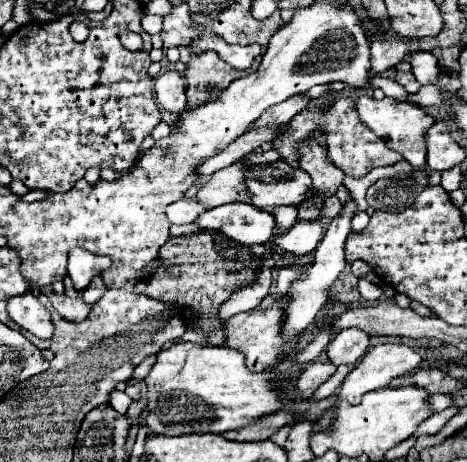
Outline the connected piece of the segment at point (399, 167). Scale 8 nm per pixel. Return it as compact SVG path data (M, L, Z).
M401 161L397 165L389 165L389 167L379 167L379 169L373 169L371 173L367 173L365 177L361 179L355 179L355 177L349 177L345 175L343 177L343 185L351 191L355 203L359 205L359 211L367 211L367 201L365 201L365 193L367 189L381 177L391 177L391 175L397 175L397 173L405 173L405 171L411 171L411 165L407 161Z

